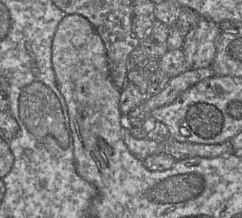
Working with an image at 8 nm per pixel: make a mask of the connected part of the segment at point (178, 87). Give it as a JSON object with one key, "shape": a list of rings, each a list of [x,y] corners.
{"shape":[[[211,66],[206,68],[200,68],[200,69],[190,69],[187,70],[186,72],[181,73],[178,76],[170,78],[167,86],[160,93],[151,97],[147,97],[146,94],[144,93],[145,100],[142,103],[142,109],[146,113],[146,122],[147,122],[147,118],[149,117],[149,114],[154,109],[171,104],[186,90],[188,90],[195,84],[199,83],[200,81],[210,78],[212,76],[214,76],[214,74]]]}

